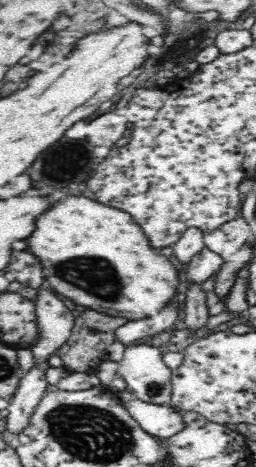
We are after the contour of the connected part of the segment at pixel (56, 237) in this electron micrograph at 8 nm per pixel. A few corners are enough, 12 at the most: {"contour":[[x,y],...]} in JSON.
{"contour":[[65,198],[27,238],[45,283],[128,321],[179,272],[124,210]]}

